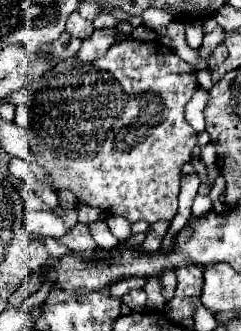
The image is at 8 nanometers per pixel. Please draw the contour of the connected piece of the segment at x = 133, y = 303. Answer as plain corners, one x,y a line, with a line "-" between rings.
143,288
134,289
121,298
122,303
131,308
132,311
143,312
145,309
147,295

